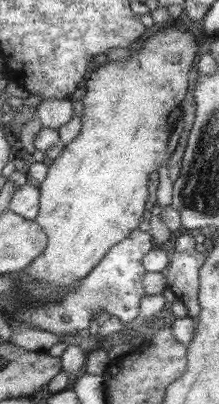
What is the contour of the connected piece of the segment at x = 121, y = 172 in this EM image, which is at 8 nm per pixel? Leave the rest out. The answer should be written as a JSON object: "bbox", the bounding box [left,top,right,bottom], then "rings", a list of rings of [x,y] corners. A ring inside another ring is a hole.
{"bbox":[28,22,198,289],"rings":[[[170,22],[158,30],[156,34],[148,37],[141,49],[130,52],[127,60],[110,61],[101,67],[91,70],[86,82],[86,94],[82,100],[84,109],[80,116],[82,123],[80,134],[74,136],[74,140],[64,146],[62,152],[49,166],[46,179],[38,184],[39,212],[35,222],[44,228],[46,234],[49,236],[49,241],[44,253],[33,262],[30,270],[28,270],[30,280],[33,280],[32,284],[43,286],[46,289],[51,289],[52,286],[56,286],[56,288],[70,288],[70,286],[75,286],[76,282],[88,276],[88,274],[100,264],[100,260],[104,260],[106,254],[108,254],[114,246],[125,241],[125,238],[128,237],[130,233],[138,229],[142,212],[144,212],[144,204],[146,204],[146,198],[148,198],[149,194],[147,184],[149,183],[150,172],[162,171],[168,164],[166,160],[168,160],[168,153],[171,151],[171,138],[173,136],[174,126],[178,126],[178,118],[182,116],[182,100],[184,100],[186,90],[188,90],[188,84],[190,84],[190,82],[188,82],[188,74],[190,74],[190,68],[192,68],[192,64],[194,64],[196,52],[198,52],[198,44],[196,44],[194,36],[188,34],[188,32],[182,32],[182,28],[178,28],[178,26],[174,25],[174,22]]]}

